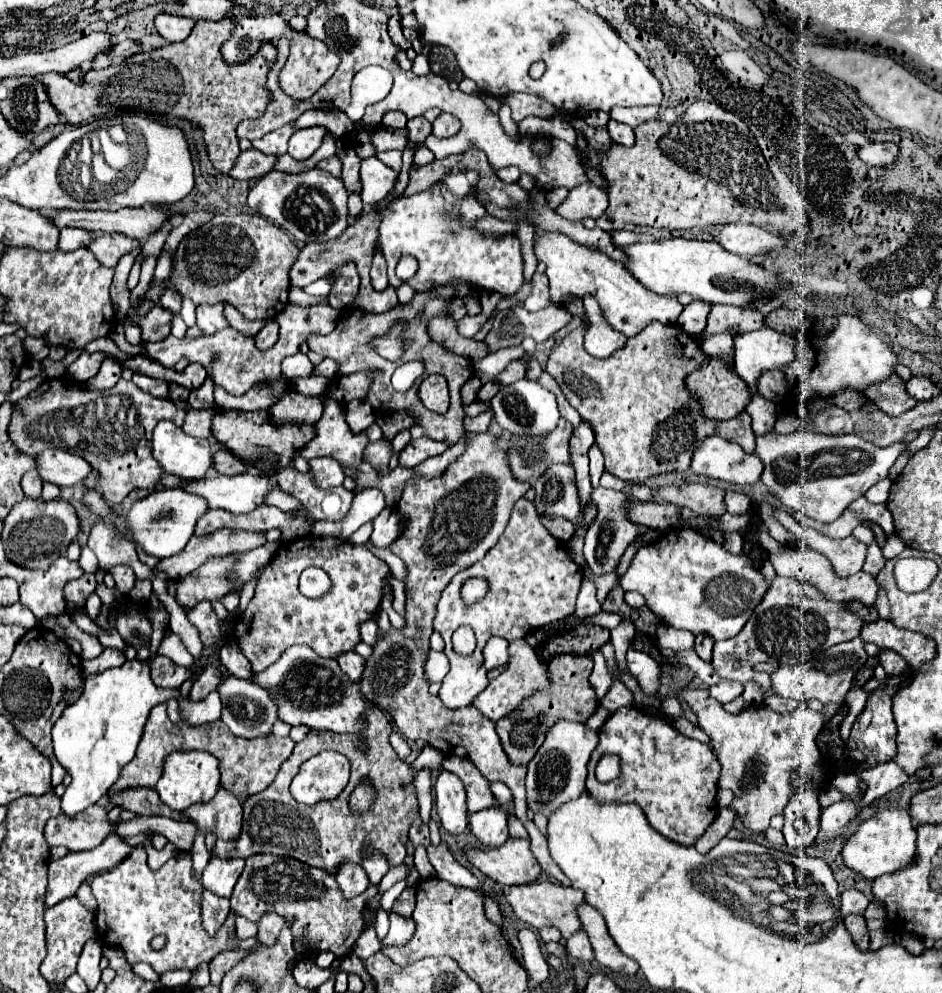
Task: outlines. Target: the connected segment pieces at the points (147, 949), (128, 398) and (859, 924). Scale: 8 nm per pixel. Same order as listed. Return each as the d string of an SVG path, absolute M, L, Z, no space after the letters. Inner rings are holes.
M136 847L128 859L124 859L120 865L116 865L110 871L98 873L96 877L92 877L92 893L98 901L98 911L96 911L96 929L98 929L98 939L104 945L114 945L120 947L124 951L124 957L128 963L148 963L156 973L166 973L166 971L182 971L182 969L196 969L196 965L200 963L210 963L220 951L230 951L232 943L238 941L240 937L236 935L236 913L228 913L226 921L222 923L222 927L218 929L218 933L214 937L210 937L204 929L202 929L202 891L204 885L200 879L194 877L194 867L192 867L192 855L190 851L180 851L178 855L174 855L172 859L168 859L158 871L152 871L146 863L146 849L144 847ZM158 935L166 937L166 945L164 949L156 951L152 949L150 941Z
M44 379L36 391L28 397L20 399L14 405L12 421L10 421L10 439L24 453L36 457L44 449L66 449L74 455L84 457L94 471L100 473L100 491L108 503L120 503L134 487L154 489L156 483L164 477L164 469L148 467L146 459L146 443L152 439L152 431L158 421L172 421L178 427L184 425L184 411L174 405L172 399L158 399L142 389L138 389L132 381L120 379L112 389L106 391L86 391L68 379Z
M848 915L848 917L844 917L844 923L846 923L846 929L850 931L852 939L856 941L856 945L860 949L868 949L870 947L870 935L868 935L864 917L860 917L860 915Z

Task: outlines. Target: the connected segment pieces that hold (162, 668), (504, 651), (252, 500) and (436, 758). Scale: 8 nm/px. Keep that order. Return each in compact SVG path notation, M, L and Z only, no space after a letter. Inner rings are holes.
M158 657L150 663L150 671L152 671L152 681L158 687L164 689L178 689L186 679L188 679L188 669L176 665L172 659L168 657Z
M490 637L484 647L484 667L490 671L494 667L500 667L508 661L508 641Z
M248 471L234 477L208 475L200 481L184 483L182 489L206 497L210 509L250 513L264 503L268 493L276 489L276 483L270 485L270 473Z
M426 745L418 758L412 763L414 771L419 771L424 767L440 769L440 764L445 758L444 754L430 745Z

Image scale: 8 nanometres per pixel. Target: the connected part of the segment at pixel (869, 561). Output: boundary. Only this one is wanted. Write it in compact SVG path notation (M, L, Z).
M872 543L868 545L868 557L866 557L862 570L868 575L876 577L880 573L880 569L884 567L884 555L882 555L882 549Z

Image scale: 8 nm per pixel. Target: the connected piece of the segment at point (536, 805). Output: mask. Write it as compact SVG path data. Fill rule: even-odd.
M558 721L556 725L552 725L552 729L548 729L546 733L542 747L528 763L528 775L526 775L528 807L534 813L544 813L548 817L562 803L580 797L584 793L586 763L596 745L598 745L598 733L588 729L584 723Z

